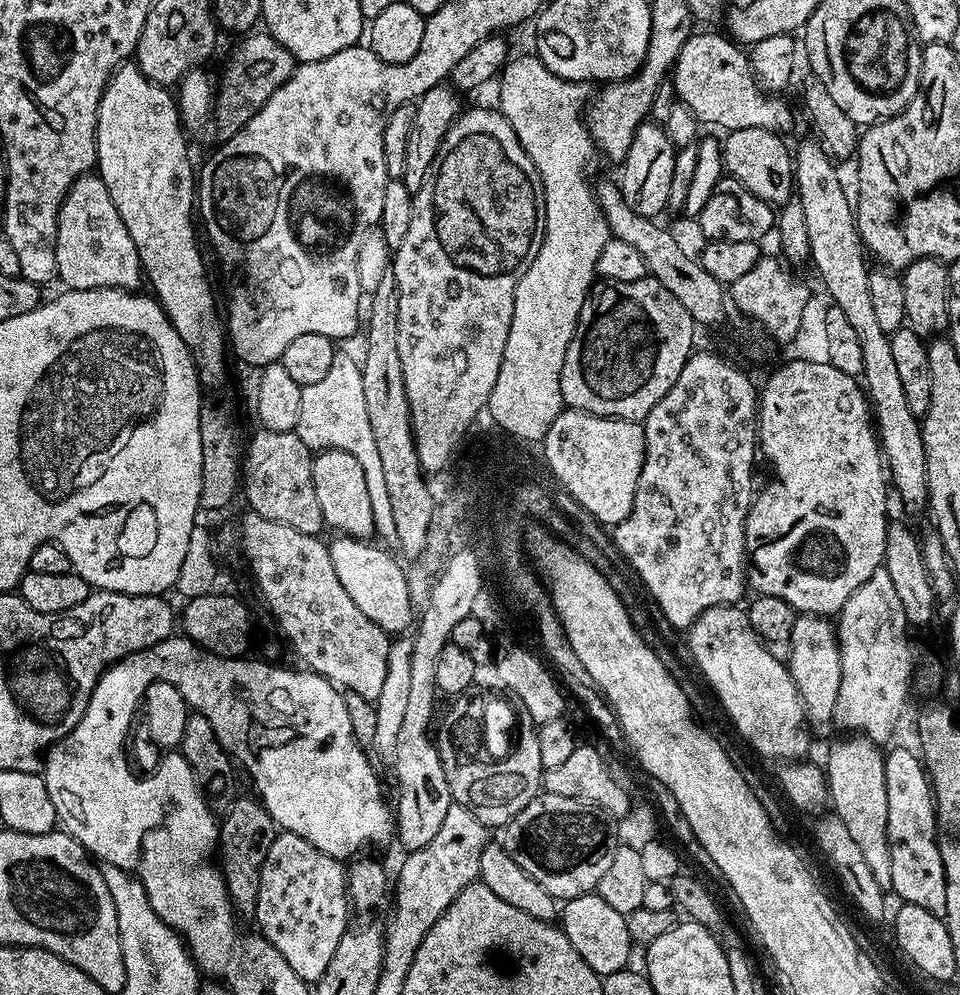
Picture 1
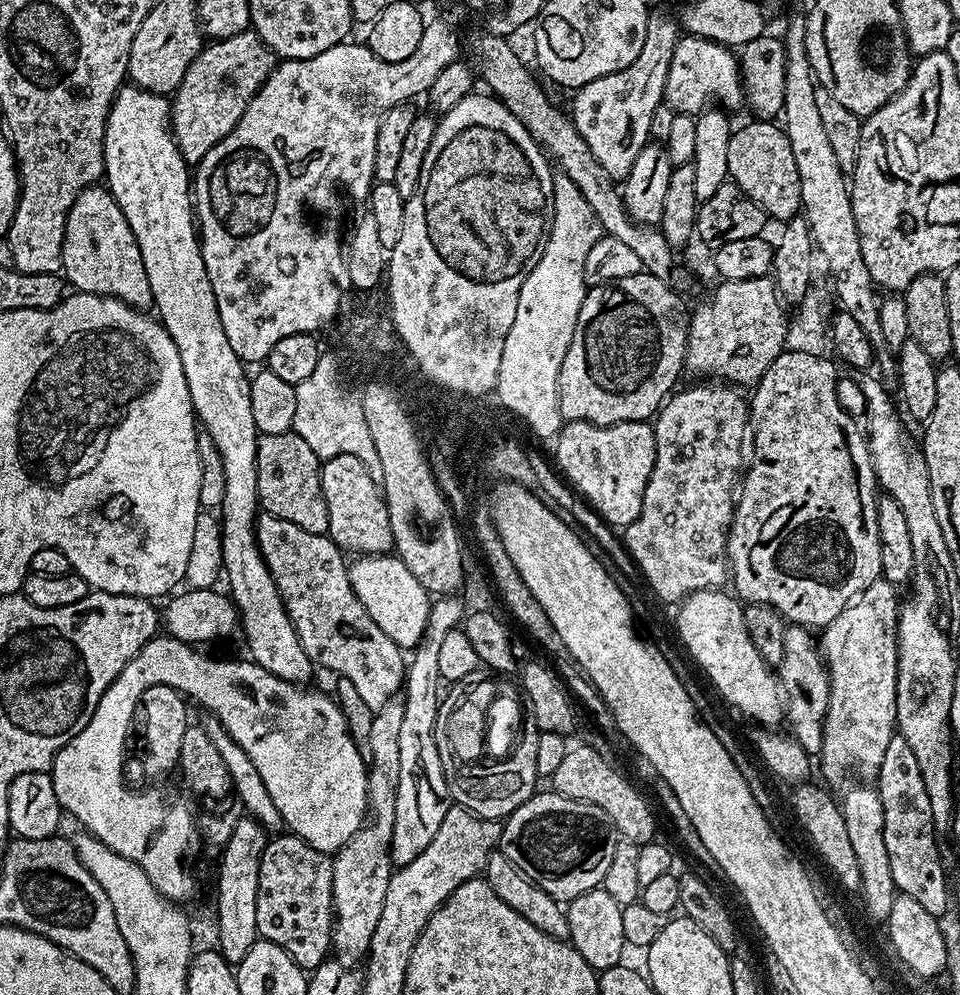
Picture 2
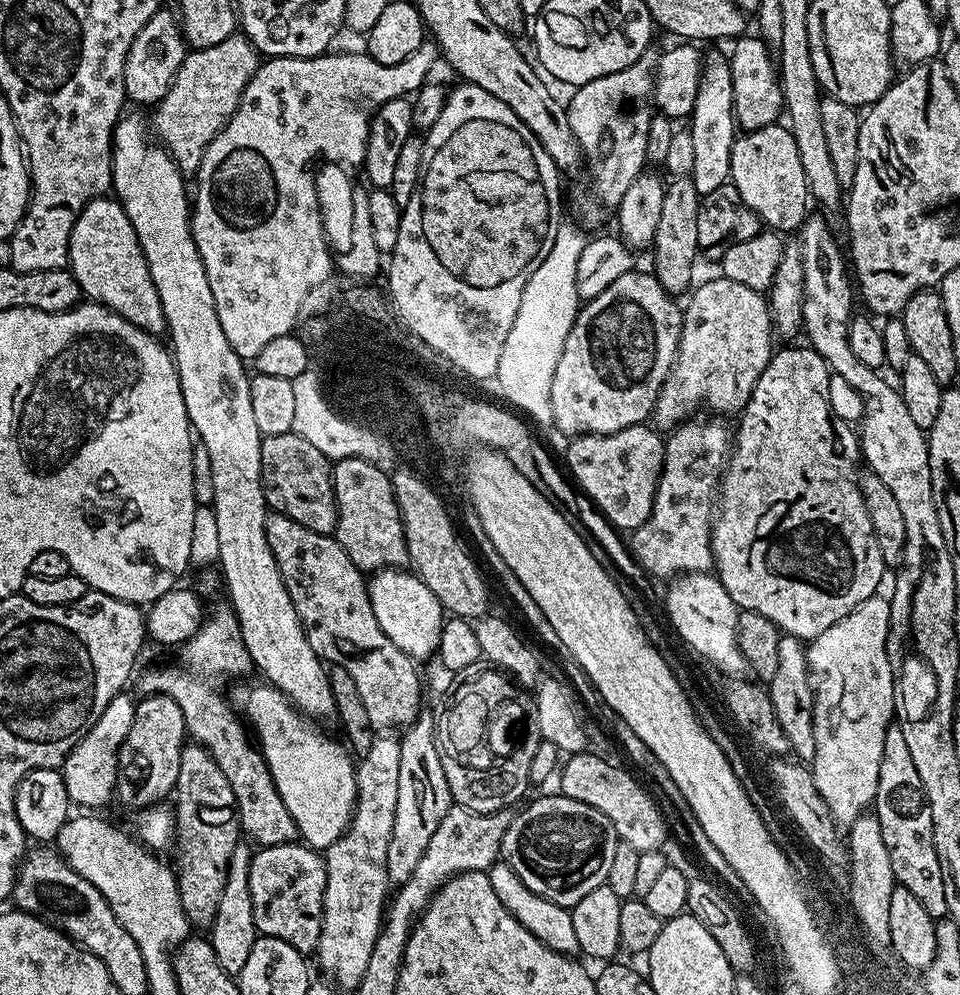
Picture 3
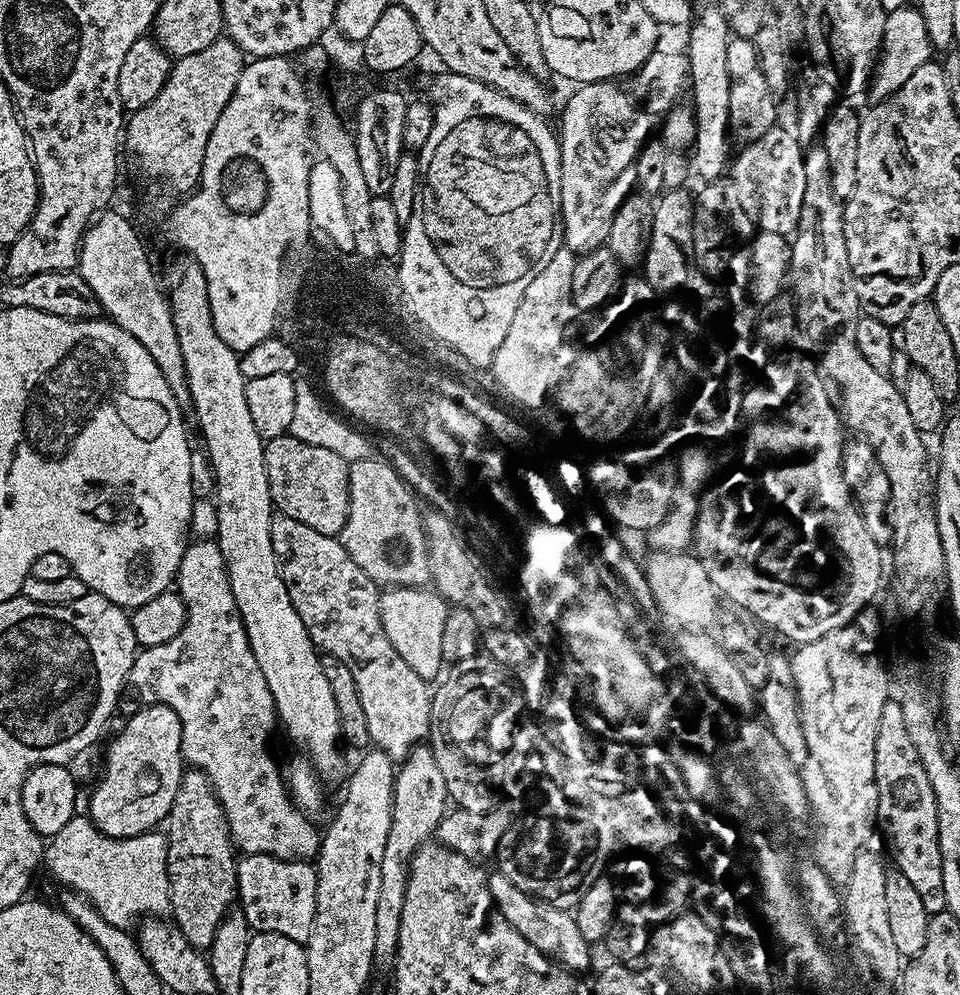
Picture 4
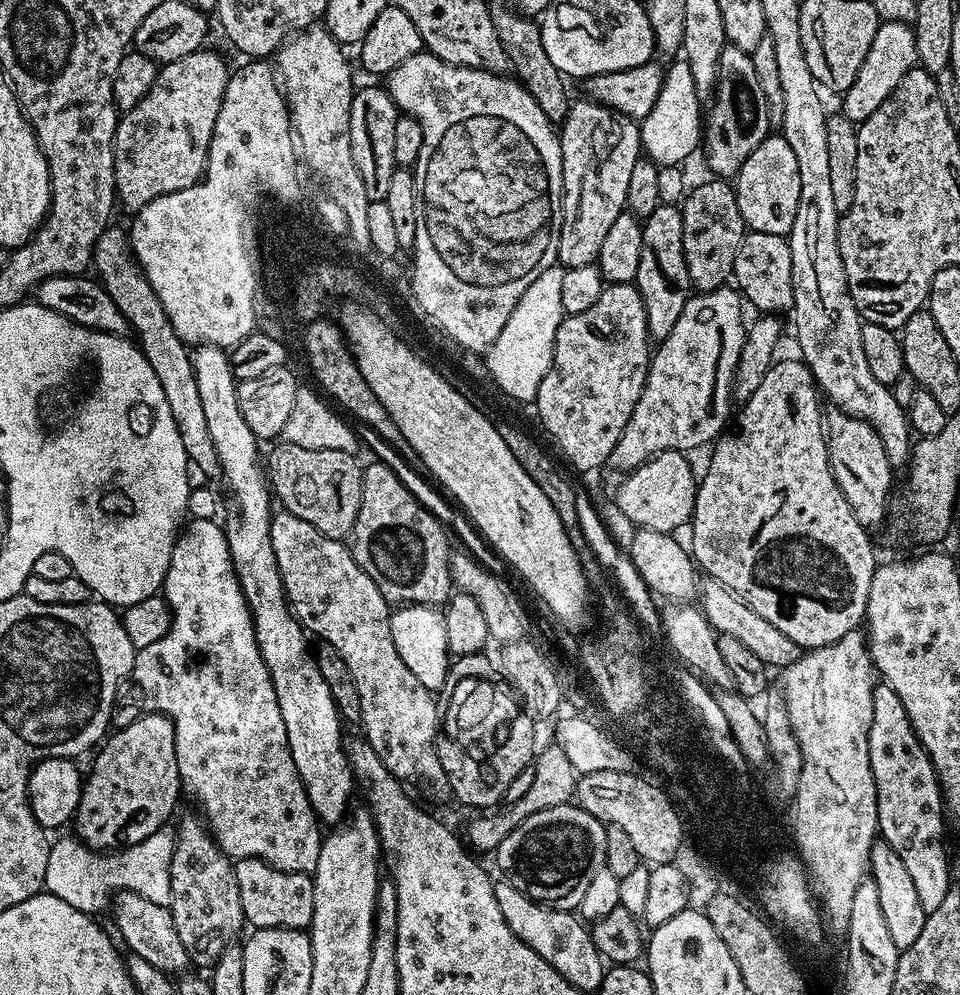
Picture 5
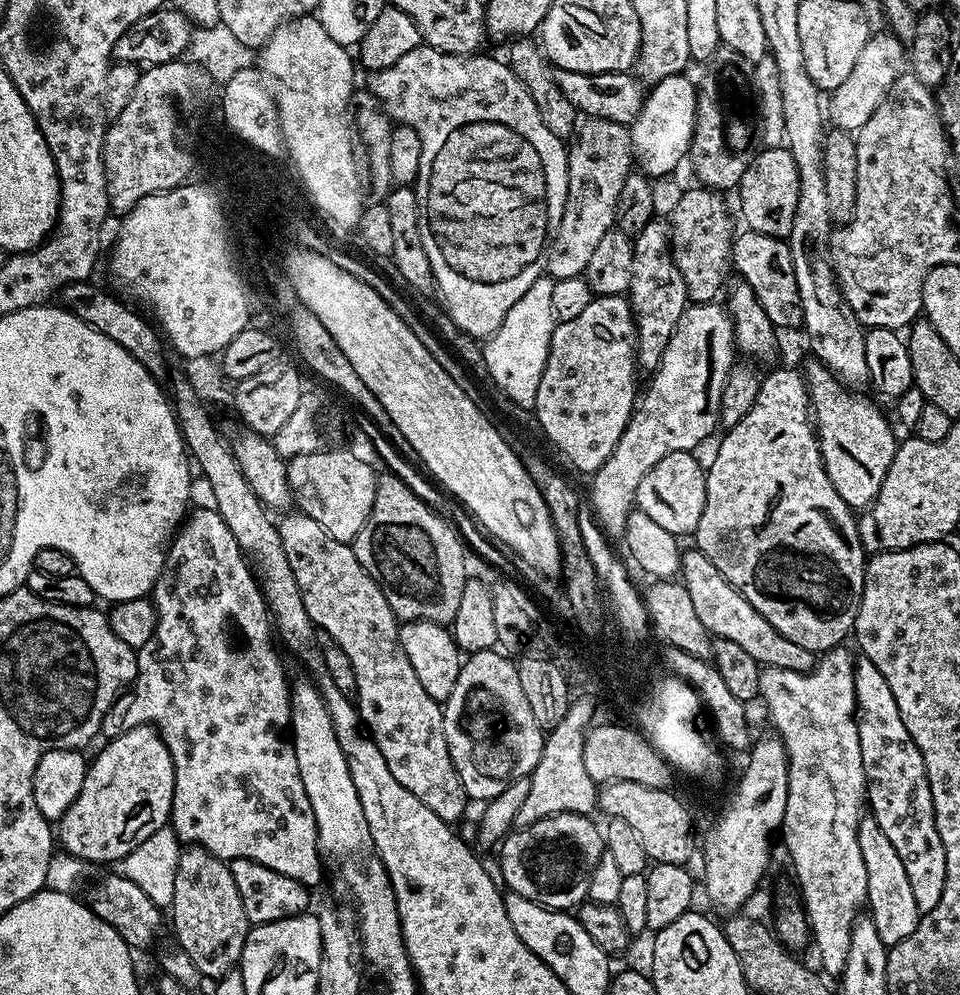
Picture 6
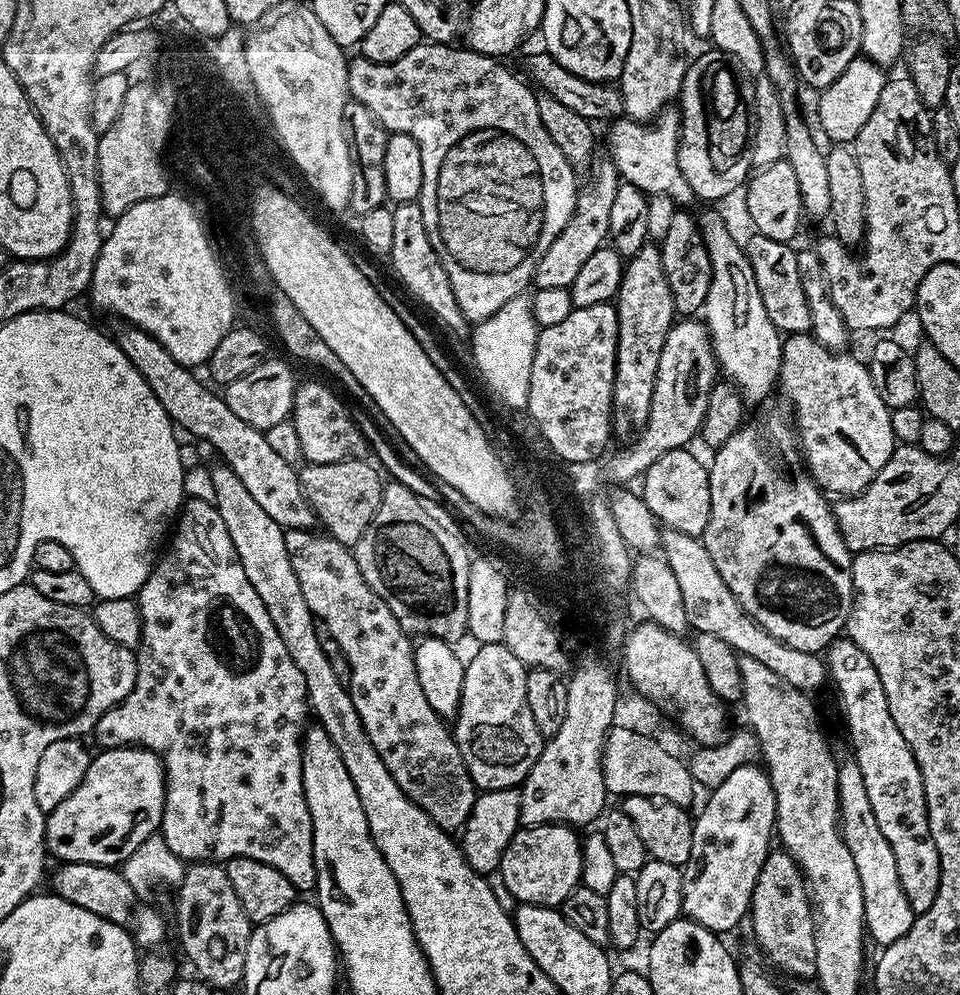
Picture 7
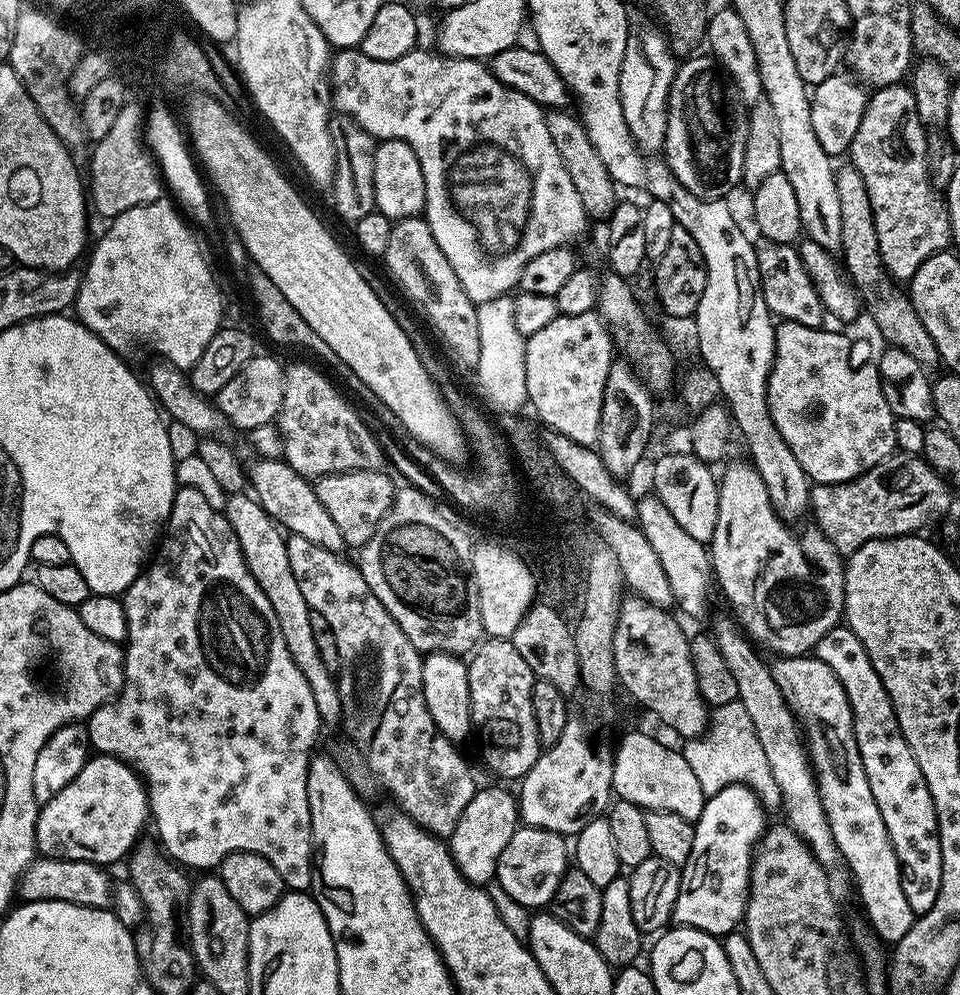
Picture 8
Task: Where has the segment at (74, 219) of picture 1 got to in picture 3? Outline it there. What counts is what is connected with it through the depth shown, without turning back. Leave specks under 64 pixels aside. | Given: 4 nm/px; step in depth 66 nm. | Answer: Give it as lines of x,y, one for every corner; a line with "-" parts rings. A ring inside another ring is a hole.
89,200
88,205
76,216
74,230
70,234
68,268
77,280
81,293
89,301
117,312
126,318
126,322
149,332
151,336
160,338
165,335
168,323
158,290
150,278
150,266
138,242
138,234
134,234
134,226
130,218
126,218
126,210
119,200

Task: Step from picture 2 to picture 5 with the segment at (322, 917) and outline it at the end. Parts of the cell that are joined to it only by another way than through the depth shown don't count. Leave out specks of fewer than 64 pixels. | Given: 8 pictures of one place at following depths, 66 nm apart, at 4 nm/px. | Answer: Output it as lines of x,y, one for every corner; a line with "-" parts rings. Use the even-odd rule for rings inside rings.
258,858
235,861
238,878
238,898
242,898
242,914
253,929
311,929
314,914
314,886
307,872
287,872
270,866

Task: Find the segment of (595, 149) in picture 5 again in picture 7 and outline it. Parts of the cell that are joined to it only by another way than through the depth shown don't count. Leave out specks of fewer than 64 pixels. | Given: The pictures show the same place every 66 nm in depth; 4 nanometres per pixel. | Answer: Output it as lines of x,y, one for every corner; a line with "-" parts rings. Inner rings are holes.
597,159
587,173
588,181
579,185
576,193
576,212
566,222
562,234
542,254
542,258
534,265
534,284
536,288
558,290
559,288
571,289
574,278
578,278
578,270
586,263
586,258
594,254
594,250
605,247
609,239
610,208
614,203
615,194
622,183
620,174
612,164
611,159

